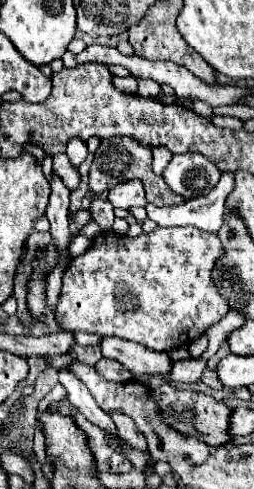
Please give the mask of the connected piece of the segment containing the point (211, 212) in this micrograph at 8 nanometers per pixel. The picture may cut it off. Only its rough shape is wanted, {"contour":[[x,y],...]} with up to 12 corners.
{"contour":[[234,174],[178,206],[146,204],[158,226],[218,232]]}

